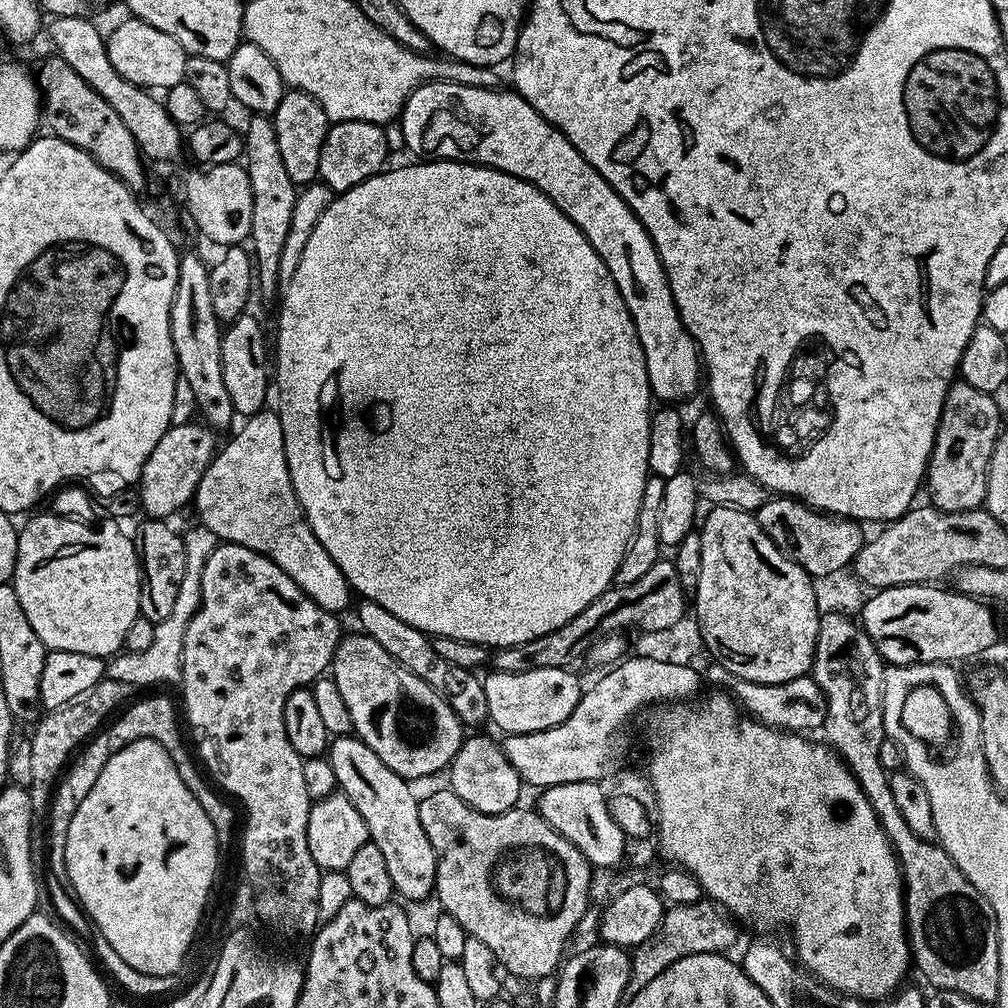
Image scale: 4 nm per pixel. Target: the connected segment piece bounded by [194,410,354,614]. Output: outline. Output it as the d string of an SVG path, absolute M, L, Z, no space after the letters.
M268 411L247 417L244 425L231 433L232 441L213 456L194 497L199 523L209 528L217 541L249 548L273 560L322 610L343 613L343 608L353 603L352 587L304 517L286 462L280 413Z

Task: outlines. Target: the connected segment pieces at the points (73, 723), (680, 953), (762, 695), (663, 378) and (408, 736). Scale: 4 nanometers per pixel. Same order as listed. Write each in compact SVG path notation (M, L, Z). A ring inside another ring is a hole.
M105 678L90 686L90 690L85 690L83 694L70 698L66 706L47 709L40 719L35 721L33 728L36 729L32 732L32 745L28 748L28 776L32 779L32 784L27 785L32 803L33 821L48 820L53 789L57 787L66 765L73 759L77 749L129 699L127 696L131 692L134 692L133 685Z
M701 898L699 902L690 906L673 904L665 907L663 924L650 934L650 938L646 938L646 942L631 949L630 980L624 990L625 997L630 998L638 994L638 990L650 986L650 982L654 982L654 978L658 978L662 970L674 966L674 962L682 958L707 952L727 953L727 948L736 940L735 926L737 927L713 901L707 898Z
M709 663L708 676L706 672L706 680L712 683L717 689L723 690L731 694L738 701L739 707L743 709L747 715L761 720L762 723L770 725L771 728L787 730L797 734L804 734L824 727L824 695L818 686L818 682L812 679L811 675L799 676L798 678L790 678L790 682L782 682L781 684L763 684L762 682L750 682L738 678L734 674L730 674L730 670L726 670L718 663Z
M433 82L418 86L404 103L404 110L398 117L404 135L405 149L409 153L412 151L416 155L413 157L416 158L462 160L470 164L481 164L483 168L497 168L514 178L530 182L538 190L542 190L542 194L546 194L546 198L550 198L550 202L554 202L554 206L558 206L558 210L562 210L562 214L566 214L566 218L570 218L570 222L574 222L574 226L578 226L582 230L582 234L588 239L590 246L594 246L598 258L602 258L606 270L610 270L610 278L614 278L614 282L622 294L622 302L626 302L626 310L630 310L634 330L638 330L638 342L642 342L642 354L646 358L646 374L652 387L653 397L660 402L680 402L676 400L690 399L695 394L696 387L699 384L701 387L702 384L702 357L697 349L696 341L692 339L692 335L686 330L684 323L680 321L678 306L674 302L674 294L670 290L668 275L662 266L660 255L646 230L646 226L634 214L632 207L614 190L614 186L610 186L610 182L606 182L606 178L602 178L602 174L598 174L598 170L594 170L594 166L590 166L590 162L586 162L586 158L582 153L553 124L548 123L546 118L542 118L542 114L538 114L538 110L534 110L534 106L530 106L530 102L523 100L520 93L515 90L504 91L500 88L475 88L474 86L462 86L461 84L449 84L447 82Z
M363 634L345 635L336 647L330 678L346 701L346 710L350 710L352 732L370 746L394 774L409 782L432 776L443 768L445 771L466 739L465 725L445 700L426 686L422 678L410 674L406 666L390 658L374 638Z

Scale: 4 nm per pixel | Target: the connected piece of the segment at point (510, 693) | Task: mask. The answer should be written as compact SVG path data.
M568 668L526 670L522 674L489 672L489 676L483 677L488 720L496 723L504 734L534 734L538 730L550 730L550 726L566 722L580 701L582 683Z

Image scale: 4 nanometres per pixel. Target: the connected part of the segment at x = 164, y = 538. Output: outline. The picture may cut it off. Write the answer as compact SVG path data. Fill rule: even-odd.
M148 518L143 522L140 537L137 535L134 540L140 558L140 615L157 624L174 611L174 602L186 574L186 550L183 535L168 525L171 523L160 518Z

